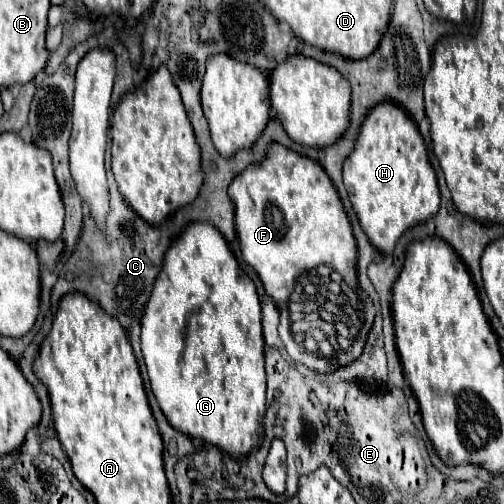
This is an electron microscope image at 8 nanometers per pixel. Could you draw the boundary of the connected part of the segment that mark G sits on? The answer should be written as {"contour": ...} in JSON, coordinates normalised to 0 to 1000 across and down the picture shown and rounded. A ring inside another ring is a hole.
{"contour":[[[375,444],[331,496],[323,536],[280,631],[280,694],[300,774],[339,845],[431,885],[462,909],[494,905],[518,885],[526,821],[526,679],[514,587],[502,556],[482,548],[446,472],[423,444]]]}

